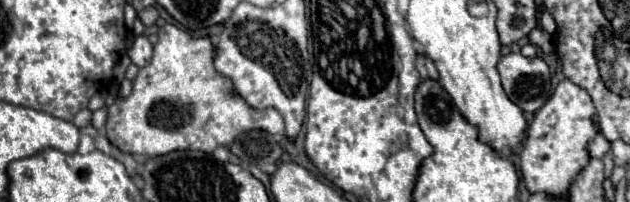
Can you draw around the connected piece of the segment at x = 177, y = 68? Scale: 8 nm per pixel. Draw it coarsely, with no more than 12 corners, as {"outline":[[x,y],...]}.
{"outline":[[158,31],[132,93],[109,91],[124,153],[228,147],[284,135],[276,109],[232,95],[208,37]]}

